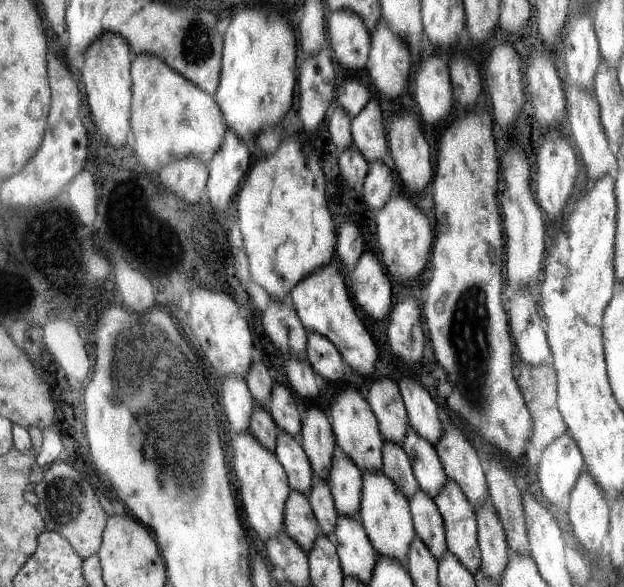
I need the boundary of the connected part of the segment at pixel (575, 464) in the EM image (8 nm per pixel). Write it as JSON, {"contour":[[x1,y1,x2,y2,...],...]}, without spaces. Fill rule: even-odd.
{"contour":[[566,430,543,450,535,471,539,489,552,505,566,509,570,492,584,468,582,453]]}

